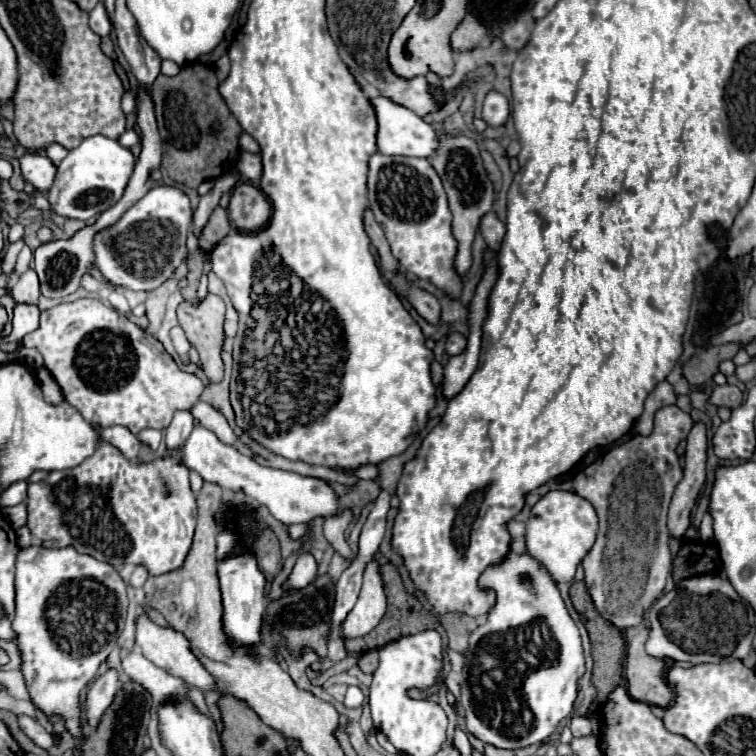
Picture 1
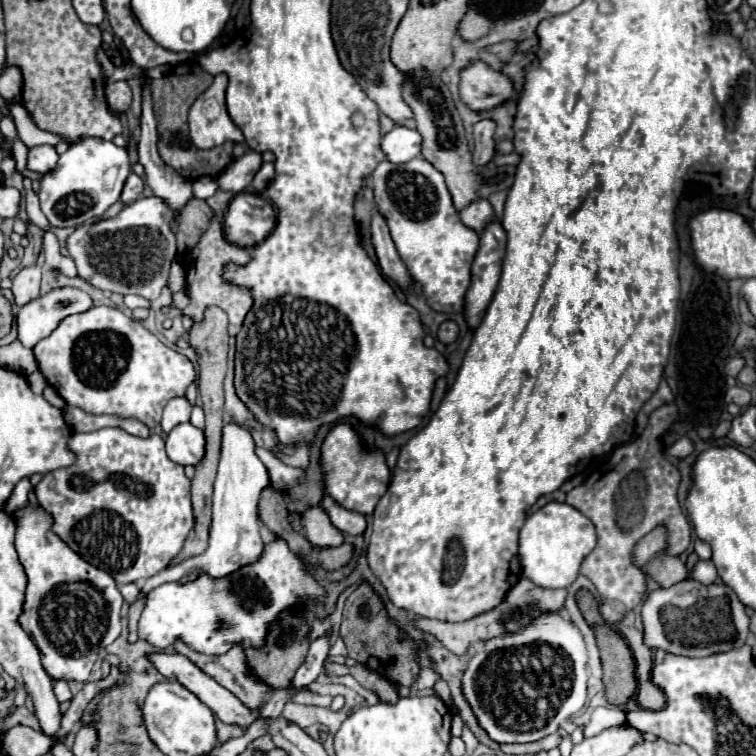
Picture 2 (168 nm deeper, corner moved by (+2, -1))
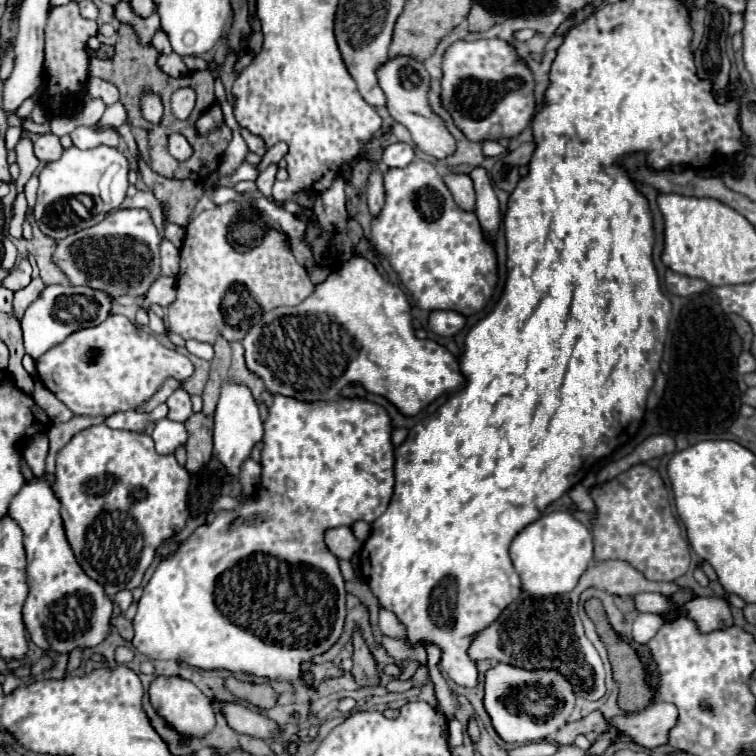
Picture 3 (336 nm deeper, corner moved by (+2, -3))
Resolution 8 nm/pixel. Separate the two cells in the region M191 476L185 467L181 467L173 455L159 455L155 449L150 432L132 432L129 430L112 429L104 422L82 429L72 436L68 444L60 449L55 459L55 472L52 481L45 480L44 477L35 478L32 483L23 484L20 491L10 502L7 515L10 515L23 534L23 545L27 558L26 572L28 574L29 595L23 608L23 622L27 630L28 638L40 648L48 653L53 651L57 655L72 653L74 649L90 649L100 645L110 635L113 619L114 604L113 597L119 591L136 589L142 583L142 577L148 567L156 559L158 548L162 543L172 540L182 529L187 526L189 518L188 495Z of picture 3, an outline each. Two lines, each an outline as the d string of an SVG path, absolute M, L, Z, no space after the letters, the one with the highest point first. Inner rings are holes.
M104 422L99 425L93 425L86 429L82 429L79 433L72 436L68 444L60 449L55 459L55 472L52 476L51 489L54 492L56 499L61 503L60 516L63 519L63 526L65 535L70 548L76 556L77 563L82 567L85 575L96 580L97 583L104 586L104 590L108 597L113 598L119 591L136 589L142 583L142 577L146 573L148 567L156 559L158 548L162 543L172 540L182 529L187 526L187 519L189 518L188 495L190 487L191 476L185 467L181 467L173 455L159 455L155 449L150 432L132 432L129 430L112 429Z
M40 477L35 478L32 483L23 484L10 502L7 515L16 521L23 534L29 584L29 595L23 608L23 622L28 638L45 653L53 651L57 655L64 655L64 653L72 653L74 649L95 648L110 635L113 628L112 611L114 611L115 601L106 595L104 586L85 575L82 567L77 563L65 535L60 507L61 503L52 492L51 481Z

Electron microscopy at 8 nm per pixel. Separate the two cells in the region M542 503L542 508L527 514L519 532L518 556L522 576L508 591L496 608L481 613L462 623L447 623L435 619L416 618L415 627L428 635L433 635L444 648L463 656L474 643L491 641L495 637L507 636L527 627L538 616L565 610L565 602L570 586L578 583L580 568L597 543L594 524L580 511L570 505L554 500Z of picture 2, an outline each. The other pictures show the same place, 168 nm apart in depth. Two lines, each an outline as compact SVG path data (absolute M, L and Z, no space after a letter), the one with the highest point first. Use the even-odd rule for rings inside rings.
M548 500L542 503L542 508L535 513L527 514L524 524L519 532L518 556L522 576L527 577L534 585L543 589L565 589L570 588L573 584L578 583L576 577L580 579L580 568L589 553L594 550L597 543L594 524L588 520L588 517L582 515L580 511L570 507L570 505L560 503L554 500Z
M521 576L516 585L508 591L506 597L500 602L496 608L481 613L463 621L462 623L447 623L437 621L435 619L425 619L424 617L416 618L414 621L415 627L428 635L433 635L444 648L454 653L454 655L463 656L468 647L474 643L491 641L495 637L507 636L509 633L519 632L520 629L527 627L538 616L543 616L545 613L557 613L565 610L565 602L567 601L569 590L565 589L543 589L534 585L527 577Z

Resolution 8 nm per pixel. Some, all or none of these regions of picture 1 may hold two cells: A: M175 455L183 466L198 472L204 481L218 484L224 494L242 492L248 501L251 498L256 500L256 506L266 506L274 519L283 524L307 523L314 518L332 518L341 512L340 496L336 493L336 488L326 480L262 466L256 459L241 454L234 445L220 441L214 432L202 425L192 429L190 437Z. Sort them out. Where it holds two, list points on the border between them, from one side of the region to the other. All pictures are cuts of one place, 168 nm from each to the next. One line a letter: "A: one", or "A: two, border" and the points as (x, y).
A: one

